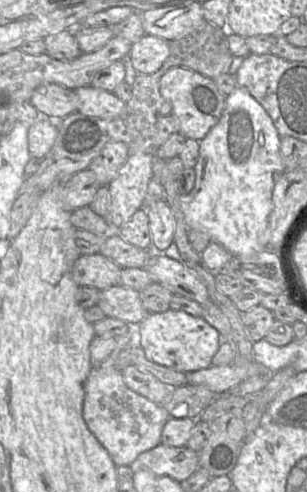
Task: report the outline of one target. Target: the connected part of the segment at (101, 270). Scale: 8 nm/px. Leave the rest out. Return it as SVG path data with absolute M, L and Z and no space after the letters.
M100 253L80 255L72 267L72 278L78 286L104 290L120 283L121 269Z

